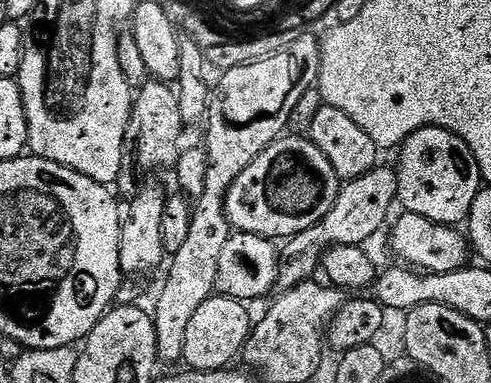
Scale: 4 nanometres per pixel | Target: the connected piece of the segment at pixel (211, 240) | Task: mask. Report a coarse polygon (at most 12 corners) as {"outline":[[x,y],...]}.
{"outline":[[305,32],[220,75],[203,147],[206,188],[153,315],[157,357],[185,357],[214,297],[231,184],[286,133],[317,86]]}

